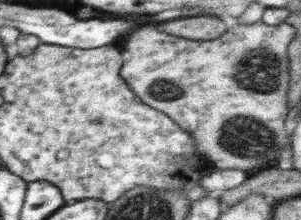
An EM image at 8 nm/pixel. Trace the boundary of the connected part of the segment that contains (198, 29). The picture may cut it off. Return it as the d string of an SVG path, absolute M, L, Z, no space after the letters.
M192 16L192 18L178 18L166 20L154 26L160 32L172 32L172 36L188 36L190 40L212 40L220 36L226 26L214 16Z

